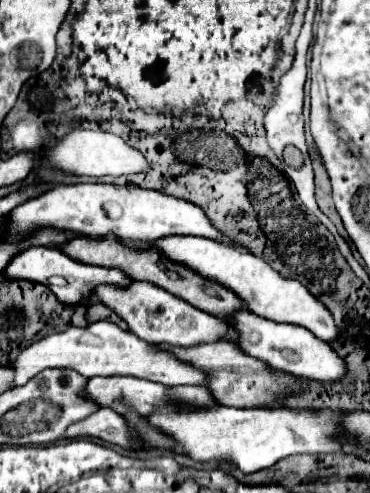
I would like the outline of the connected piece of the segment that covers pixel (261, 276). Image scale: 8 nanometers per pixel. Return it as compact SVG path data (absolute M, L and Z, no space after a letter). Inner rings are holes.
M168 236L168 238L160 238L156 242L146 242L142 246L154 246L168 260L186 264L188 268L200 272L202 276L218 280L220 284L224 284L226 288L236 292L244 300L246 308L258 316L264 316L264 318L276 320L276 322L290 322L290 324L306 326L318 338L322 338L326 342L334 342L340 334L332 312L302 282L280 276L262 258L258 258L250 252L240 252L242 248L228 246L228 244L222 244L216 240L208 240L208 238L198 238L198 236Z

